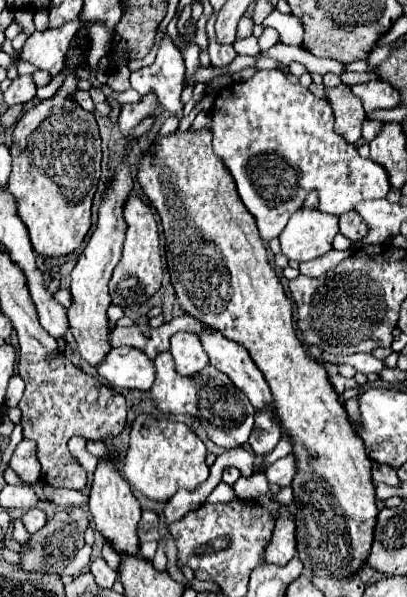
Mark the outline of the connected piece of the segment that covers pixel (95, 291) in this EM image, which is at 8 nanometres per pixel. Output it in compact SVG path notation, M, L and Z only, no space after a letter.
M121 163L113 175L113 187L109 187L103 195L103 201L99 205L99 223L97 229L93 231L87 247L79 255L79 261L71 273L71 295L73 295L73 305L67 311L69 315L69 327L73 331L73 337L77 341L81 357L97 367L105 355L111 351L109 343L109 319L107 319L107 307L111 305L111 295L107 289L107 283L111 279L113 267L121 259L121 249L123 249L123 235L125 235L125 221L123 221L123 205L127 195L133 189L133 173L127 163Z

